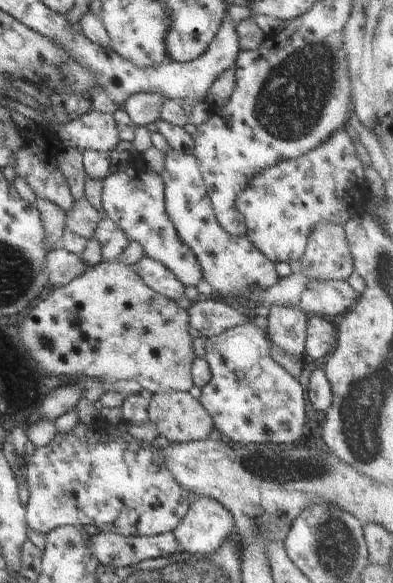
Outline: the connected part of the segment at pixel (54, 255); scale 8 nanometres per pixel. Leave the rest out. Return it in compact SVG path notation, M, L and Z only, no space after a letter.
M50 250L46 254L46 271L51 287L61 287L87 272L85 261L68 250Z

